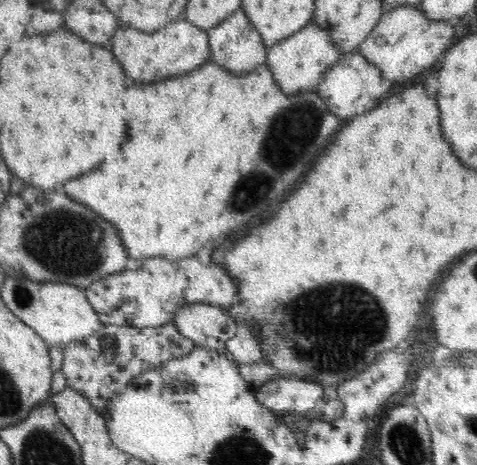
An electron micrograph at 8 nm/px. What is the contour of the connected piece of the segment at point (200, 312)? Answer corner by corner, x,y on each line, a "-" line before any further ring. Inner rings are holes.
195,303
181,306
173,316
172,322
186,338
193,340
197,346
206,346
217,351
226,349
226,342
236,336
236,319
232,318
227,309
209,303

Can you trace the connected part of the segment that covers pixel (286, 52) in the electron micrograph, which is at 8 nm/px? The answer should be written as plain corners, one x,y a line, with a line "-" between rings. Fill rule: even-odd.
313,20
296,34
280,40
267,48
267,66
284,94
313,92
320,84
325,72
342,56
331,41
328,30
320,28

